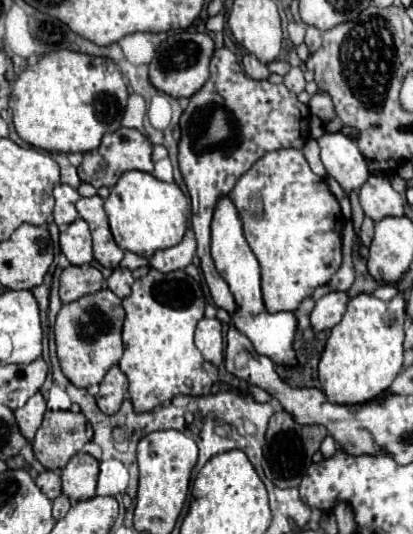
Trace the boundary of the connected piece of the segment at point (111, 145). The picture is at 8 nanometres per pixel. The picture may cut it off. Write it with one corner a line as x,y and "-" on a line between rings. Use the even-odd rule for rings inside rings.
118,128
116,132
106,134
96,150
84,154
84,160
78,166
78,176
80,176
82,182
92,184
94,188
100,188
100,186
108,186
110,188
128,170
142,170
142,172
152,172
154,170
154,162
152,162
152,142
140,130

